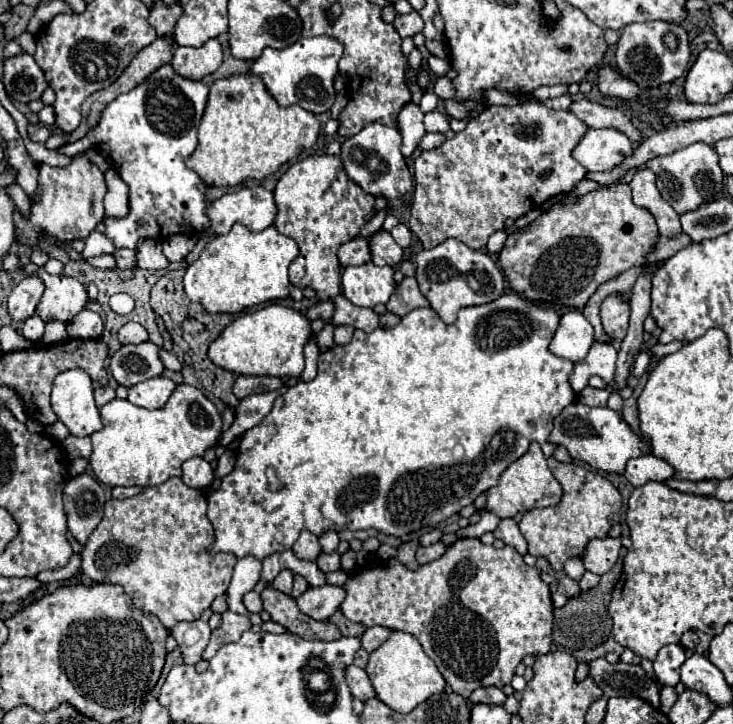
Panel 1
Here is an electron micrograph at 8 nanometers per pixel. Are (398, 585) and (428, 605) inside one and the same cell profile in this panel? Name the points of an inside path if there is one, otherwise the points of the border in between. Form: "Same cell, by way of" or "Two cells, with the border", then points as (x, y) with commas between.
Same cell, by way of (403, 598)

